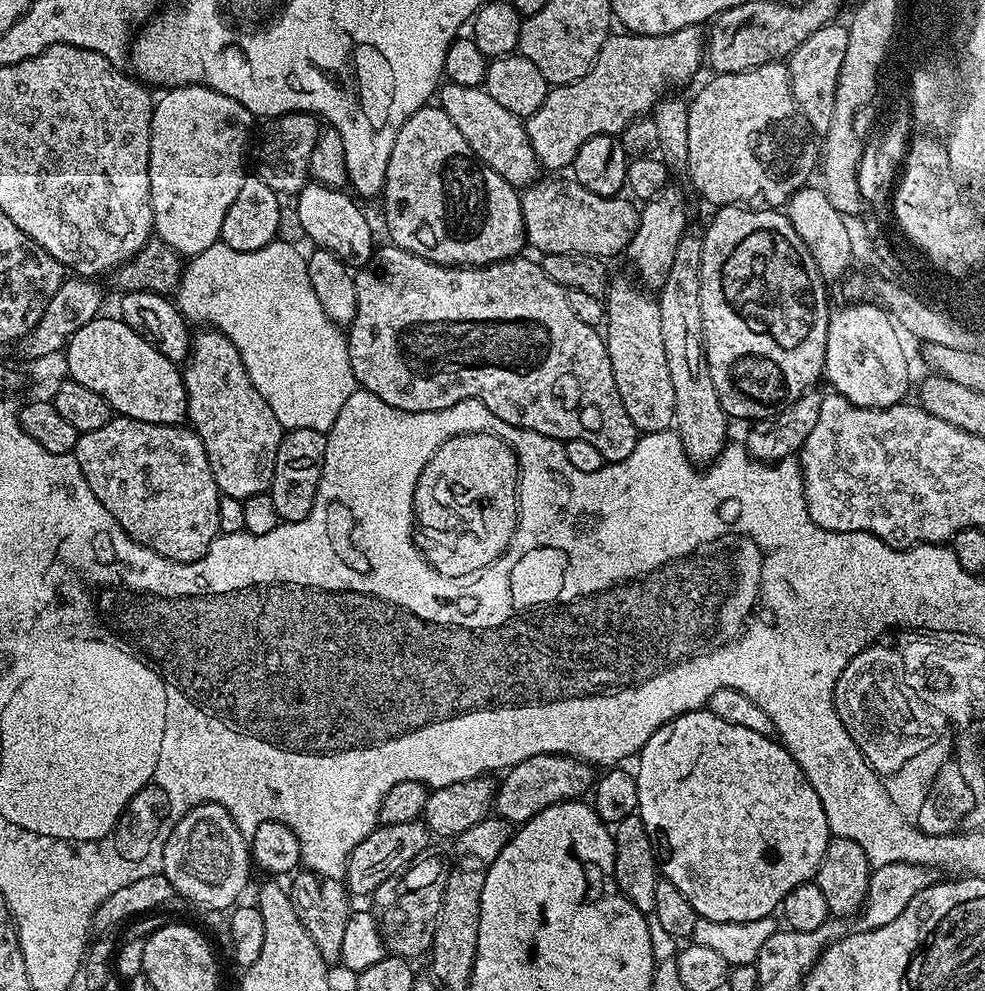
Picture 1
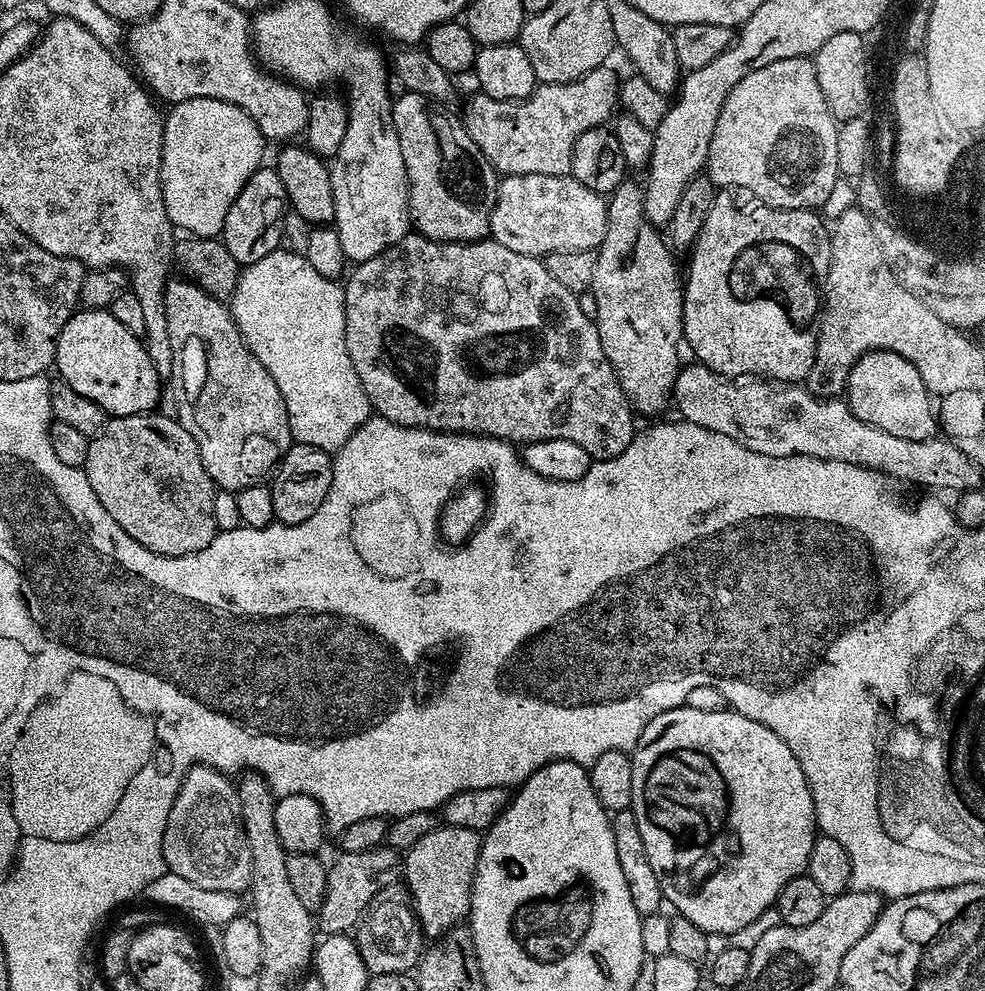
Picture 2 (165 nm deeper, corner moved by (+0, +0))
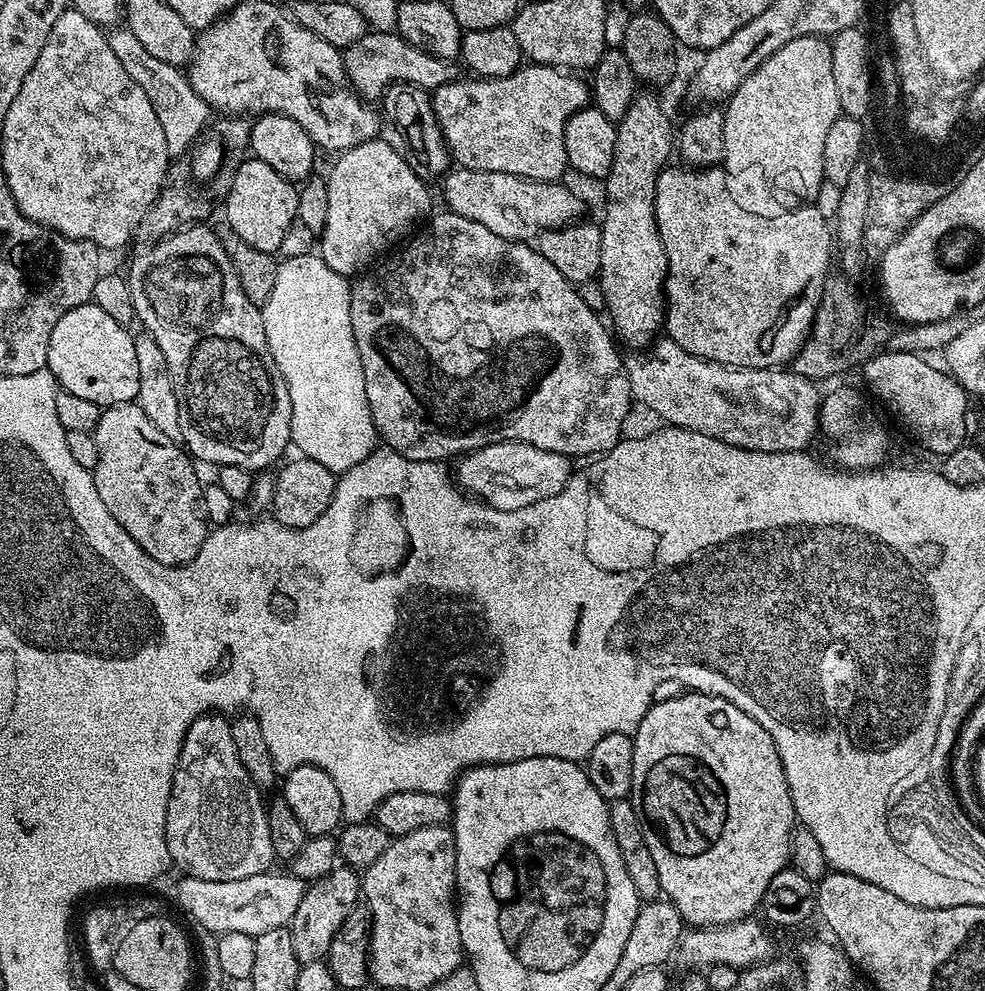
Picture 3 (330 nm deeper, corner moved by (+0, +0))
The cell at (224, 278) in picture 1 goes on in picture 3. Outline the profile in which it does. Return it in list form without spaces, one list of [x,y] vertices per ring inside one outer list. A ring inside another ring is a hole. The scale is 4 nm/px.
[[[318,254],[307,256],[289,256],[277,267],[274,288],[270,290],[270,298],[262,306],[264,325],[266,326],[266,342],[270,346],[270,354],[290,390],[290,406],[292,407],[292,444],[301,457],[326,466],[333,474],[349,472],[358,462],[362,462],[378,446],[376,427],[370,414],[370,402],[366,402],[366,378],[362,374],[362,358],[358,358],[358,346],[354,342],[354,330],[350,322],[350,298],[352,289],[349,277],[338,274],[326,266],[326,262]]]

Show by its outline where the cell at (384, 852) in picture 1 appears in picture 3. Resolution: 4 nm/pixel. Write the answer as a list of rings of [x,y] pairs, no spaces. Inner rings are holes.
[[[335,866],[322,878],[311,881],[304,889],[304,897],[298,905],[291,922],[292,949],[296,961],[309,964],[315,960],[324,960],[330,950],[330,942],[334,934],[357,911],[356,903],[362,900],[362,880],[357,869],[347,866]]]

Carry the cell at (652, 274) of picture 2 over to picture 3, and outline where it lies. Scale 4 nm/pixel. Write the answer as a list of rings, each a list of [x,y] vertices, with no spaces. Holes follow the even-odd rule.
[[[644,90],[635,96],[630,110],[626,110],[624,117],[616,124],[614,162],[603,181],[604,192],[608,195],[608,205],[604,208],[604,220],[599,221],[602,234],[602,262],[598,285],[600,284],[600,292],[604,295],[604,304],[608,307],[607,319],[610,324],[612,319],[611,327],[615,335],[621,341],[624,339],[632,350],[647,349],[657,339],[656,331],[661,331],[666,311],[664,280],[668,277],[668,259],[656,225],[656,177],[669,163],[668,155],[671,152],[673,155],[674,124],[672,128],[667,114],[660,109],[659,98],[651,96],[648,92],[651,91]]]

